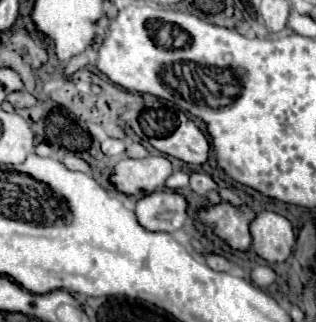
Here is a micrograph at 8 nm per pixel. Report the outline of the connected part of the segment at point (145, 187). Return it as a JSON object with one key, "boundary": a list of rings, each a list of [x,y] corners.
{"boundary":[[[146,156],[142,160],[124,158],[114,166],[110,180],[124,194],[146,196],[162,188],[172,172],[174,168],[166,156]]]}

